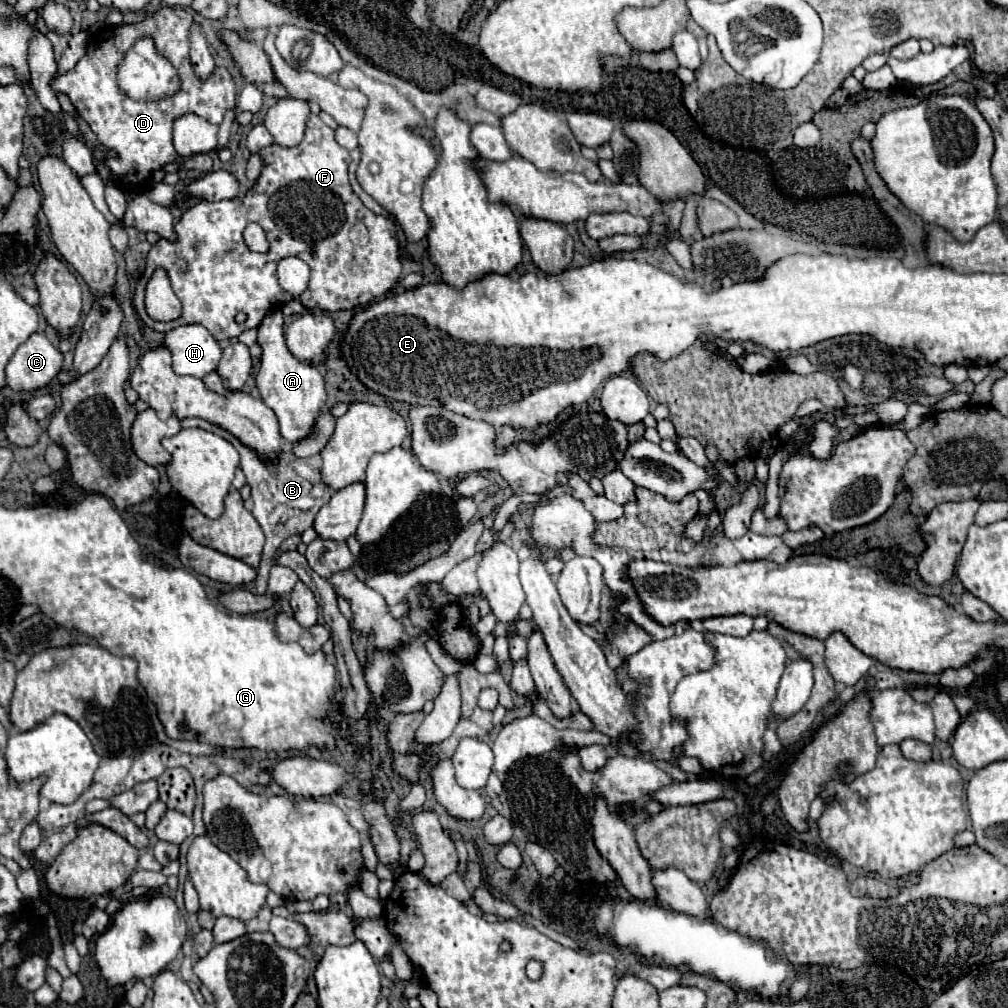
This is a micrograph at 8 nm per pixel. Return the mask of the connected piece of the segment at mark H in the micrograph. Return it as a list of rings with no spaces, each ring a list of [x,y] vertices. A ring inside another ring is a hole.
[[[185,325],[165,333],[163,345],[173,355],[173,371],[177,375],[203,377],[215,371],[221,359],[219,343],[203,325]]]

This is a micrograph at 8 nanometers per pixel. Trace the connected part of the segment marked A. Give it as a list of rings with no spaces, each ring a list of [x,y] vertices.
[[[273,309],[265,315],[257,329],[257,343],[261,347],[261,367],[257,373],[257,387],[261,399],[275,411],[279,419],[279,429],[282,437],[295,443],[311,433],[313,411],[319,411],[325,403],[325,381],[321,373],[307,361],[299,361],[287,347],[283,335],[283,315],[279,309]]]

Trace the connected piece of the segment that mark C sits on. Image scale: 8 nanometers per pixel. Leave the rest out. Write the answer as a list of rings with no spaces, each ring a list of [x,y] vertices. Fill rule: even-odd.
[[[33,333],[9,359],[5,373],[7,385],[13,391],[35,391],[49,385],[61,371],[63,355],[51,345],[51,341]]]

